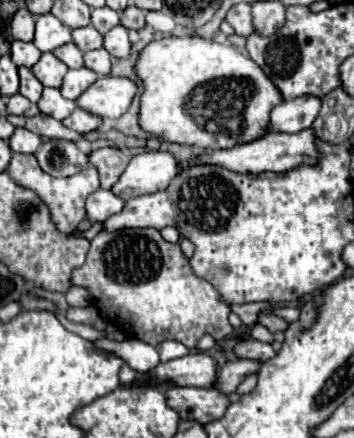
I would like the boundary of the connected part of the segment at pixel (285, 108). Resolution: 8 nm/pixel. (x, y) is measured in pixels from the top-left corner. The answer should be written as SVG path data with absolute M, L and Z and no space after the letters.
M300 96L290 102L282 102L272 108L270 124L266 126L268 132L284 132L296 134L312 126L312 120L320 112L320 98L314 96Z

